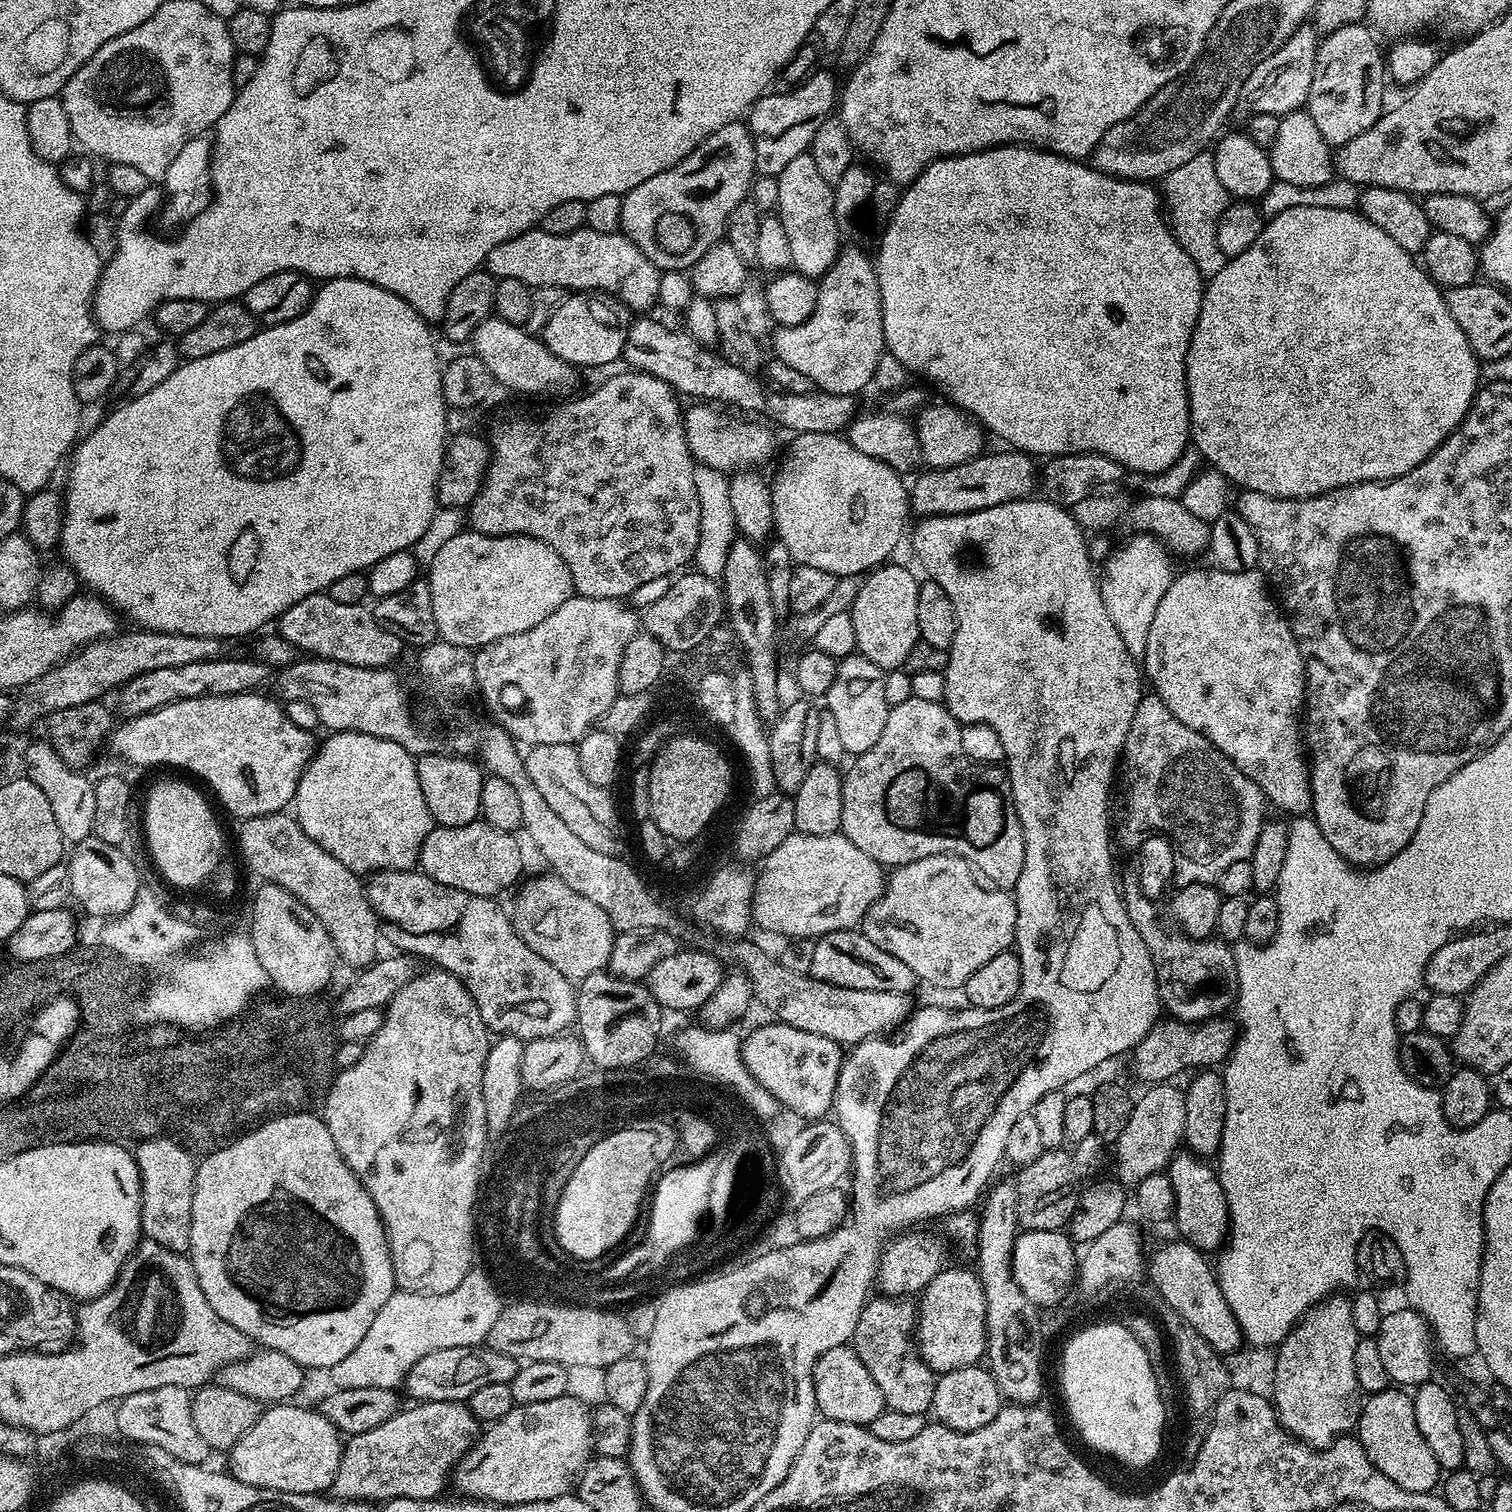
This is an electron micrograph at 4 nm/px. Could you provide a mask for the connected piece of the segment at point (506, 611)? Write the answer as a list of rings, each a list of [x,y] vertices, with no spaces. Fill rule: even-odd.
[[[462,531],[454,538],[450,538],[450,542],[446,542],[446,546],[442,546],[442,550],[438,550],[434,562],[427,565],[426,572],[428,572],[426,579],[430,586],[430,598],[434,598],[434,622],[436,623],[437,637],[443,643],[462,646],[469,650],[479,650],[486,644],[492,644],[495,640],[501,640],[510,634],[522,634],[522,630],[530,630],[530,626],[538,626],[538,622],[550,618],[550,614],[554,614],[554,610],[558,610],[558,606],[562,606],[562,602],[566,602],[574,592],[570,570],[566,566],[566,562],[562,562],[559,554],[546,542],[535,540],[529,536],[487,536],[481,532]]]

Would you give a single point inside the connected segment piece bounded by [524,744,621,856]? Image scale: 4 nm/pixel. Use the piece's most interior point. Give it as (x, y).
(589, 810)

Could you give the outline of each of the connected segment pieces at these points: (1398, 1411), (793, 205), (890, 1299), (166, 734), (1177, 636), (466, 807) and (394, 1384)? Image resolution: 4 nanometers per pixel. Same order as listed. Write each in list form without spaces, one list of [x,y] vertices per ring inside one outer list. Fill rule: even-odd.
[[[1390,1386],[1381,1392],[1371,1393],[1363,1401],[1354,1435],[1362,1442],[1366,1458],[1370,1458],[1370,1462],[1390,1478],[1390,1482],[1398,1482],[1398,1486],[1415,1492],[1431,1492],[1441,1483],[1440,1463],[1430,1451],[1426,1438],[1422,1438],[1418,1422],[1414,1422],[1414,1402],[1403,1387]]]
[[[808,152],[793,158],[776,180],[778,194],[775,211],[786,230],[786,238],[790,241],[792,268],[804,276],[822,277],[826,274],[826,270],[830,270],[830,266],[834,266],[842,251],[841,225],[834,210],[836,194],[833,185],[828,184],[826,178],[822,178],[818,165]]]
[[[873,1295],[865,1303],[862,1314],[858,1314],[858,1326],[854,1326],[850,1341],[850,1347],[856,1351],[858,1358],[862,1358],[862,1366],[866,1366],[874,1382],[878,1382],[878,1390],[882,1390],[885,1405],[901,1414],[925,1414],[931,1409],[934,1398],[937,1373],[921,1358],[914,1339],[917,1311],[917,1305],[907,1296]]]
[[[243,692],[242,694],[234,694],[233,696],[203,696],[202,698],[190,698],[182,702],[174,702],[165,708],[148,712],[145,716],[134,716],[125,719],[123,721],[125,724],[121,728],[119,725],[113,731],[110,737],[110,748],[112,744],[113,750],[122,759],[133,760],[134,763],[141,764],[144,768],[152,768],[155,764],[169,764],[172,768],[185,768],[186,771],[193,772],[196,776],[201,776],[216,791],[216,796],[224,803],[225,810],[233,812],[234,815],[240,816],[239,818],[261,816],[262,814],[270,814],[271,812],[283,812],[296,799],[296,787],[300,781],[300,776],[308,769],[308,763],[315,756],[318,740],[315,740],[317,737],[313,733],[294,726],[294,722],[290,722],[290,718],[284,713],[283,707],[275,699],[273,700],[267,700],[264,694],[260,692]]]
[[[1215,566],[1207,567],[1181,576],[1179,573],[1163,595],[1151,623],[1142,663],[1147,683],[1152,683],[1151,691],[1160,697],[1166,710],[1226,754],[1262,790],[1271,807],[1273,804],[1284,812],[1296,812],[1292,814],[1307,813],[1312,807],[1312,778],[1302,739],[1306,689],[1300,640],[1292,632],[1287,615],[1274,603],[1263,572],[1222,572]]]
[[[435,752],[419,757],[416,760],[416,769],[418,786],[422,786],[422,798],[426,798],[426,810],[430,810],[433,825],[453,828],[481,819],[480,803],[486,776],[475,759],[464,754]]]
[[[468,1276],[452,1295],[433,1296],[431,1299],[423,1292],[397,1290],[390,1298],[386,1298],[386,1306],[382,1306],[382,1310],[374,1314],[374,1322],[370,1322],[370,1330],[366,1330],[362,1342],[358,1342],[358,1346],[354,1346],[354,1350],[350,1350],[350,1354],[346,1354],[346,1358],[342,1358],[342,1362],[338,1362],[330,1370],[331,1387],[342,1390],[358,1390],[358,1386],[399,1389],[418,1358],[426,1358],[426,1354],[434,1350],[447,1350],[450,1346],[483,1345],[490,1334],[490,1326],[494,1326],[499,1317],[496,1296],[482,1276]]]

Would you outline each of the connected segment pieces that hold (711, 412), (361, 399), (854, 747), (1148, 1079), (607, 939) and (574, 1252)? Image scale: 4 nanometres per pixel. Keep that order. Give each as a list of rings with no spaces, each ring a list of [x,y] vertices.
[[[702,402],[693,403],[684,412],[684,433],[687,446],[693,459],[701,465],[734,474],[738,471],[749,471],[760,468],[774,454],[776,440],[773,434],[762,424],[750,422],[748,418],[734,418],[722,412],[721,409]]]
[[[338,278],[338,279],[337,279],[337,280],[325,280],[325,281],[323,281],[323,283],[321,283],[321,284],[320,284],[320,285],[319,285],[319,287],[317,287],[317,288],[316,288],[316,289],[315,289],[315,292],[314,292],[314,295],[313,295],[313,297],[312,297],[312,301],[310,301],[310,303],[309,303],[309,304],[308,304],[308,309],[307,309],[307,310],[305,310],[305,311],[304,311],[304,312],[303,312],[303,313],[302,313],[302,314],[301,314],[301,316],[299,316],[299,317],[298,317],[298,318],[294,318],[294,319],[293,319],[293,320],[291,320],[291,321],[290,321],[290,322],[286,322],[286,323],[285,323],[285,324],[269,324],[269,325],[267,325],[267,326],[264,326],[264,327],[261,327],[261,328],[260,328],[260,329],[259,329],[259,330],[258,330],[258,331],[256,331],[256,333],[255,333],[255,334],[253,334],[253,335],[252,335],[252,336],[251,336],[251,337],[250,337],[250,338],[246,338],[246,342],[238,342],[238,346],[230,346],[230,350],[218,350],[218,354],[210,354],[210,355],[208,355],[208,356],[207,356],[207,358],[194,358],[194,359],[193,359],[193,360],[184,360],[184,361],[183,361],[183,363],[181,363],[181,365],[180,365],[180,367],[178,367],[178,368],[176,368],[176,369],[175,369],[175,370],[174,370],[174,374],[170,374],[170,378],[166,378],[166,382],[162,382],[162,383],[160,383],[160,385],[158,385],[158,386],[154,386],[154,390],[150,390],[150,394],[142,394],[142,395],[141,395],[141,396],[137,396],[137,395],[133,395],[133,396],[132,396],[132,397],[131,397],[131,399],[132,399],[132,400],[128,400],[128,401],[126,401],[126,402],[125,402],[125,404],[124,404],[124,405],[122,405],[122,406],[121,406],[121,408],[116,408],[116,409],[114,409],[114,410],[113,410],[113,412],[112,412],[112,413],[110,413],[110,414],[109,414],[109,416],[108,416],[108,417],[106,417],[106,418],[105,418],[105,420],[104,420],[104,421],[102,421],[102,422],[101,422],[101,424],[100,424],[100,425],[98,425],[98,426],[97,426],[97,428],[96,428],[96,429],[94,429],[94,430],[93,430],[93,432],[92,432],[92,433],[90,433],[90,434],[89,434],[89,436],[88,436],[88,437],[86,437],[86,438],[85,438],[85,440],[84,440],[84,437],[83,437],[83,439],[81,439],[81,440],[80,440],[80,441],[79,441],[79,443],[77,443],[77,444],[76,444],[76,445],[75,445],[75,448],[74,448],[74,451],[73,451],[73,452],[72,452],[72,453],[71,453],[71,456],[70,456],[70,463],[69,463],[69,464],[68,464],[68,465],[67,465],[67,468],[68,468],[68,467],[69,467],[69,468],[68,468],[68,485],[66,485],[66,486],[65,486],[65,488],[62,488],[62,499],[63,499],[63,502],[64,502],[64,525],[63,525],[63,526],[62,526],[62,534],[61,534],[61,535],[60,535],[60,543],[59,543],[59,545],[58,545],[58,548],[59,548],[59,551],[61,551],[61,550],[62,550],[62,551],[64,551],[64,556],[62,556],[62,560],[63,560],[63,563],[65,563],[65,564],[67,564],[67,565],[68,565],[68,567],[70,567],[70,568],[72,568],[72,569],[73,569],[73,570],[74,570],[74,571],[75,571],[75,572],[76,572],[76,577],[77,577],[77,579],[79,579],[79,580],[80,580],[80,583],[81,583],[81,585],[83,585],[83,587],[84,587],[84,588],[85,588],[85,589],[88,589],[88,590],[91,590],[91,591],[92,591],[92,592],[93,592],[93,593],[95,593],[95,595],[97,595],[97,596],[99,596],[99,597],[101,597],[101,598],[103,598],[103,599],[105,599],[105,600],[107,600],[107,601],[108,601],[108,603],[109,603],[109,604],[111,604],[111,605],[112,605],[112,607],[113,607],[113,609],[115,609],[115,611],[116,611],[116,612],[117,612],[117,613],[119,613],[119,615],[120,615],[120,616],[121,616],[121,617],[124,617],[124,616],[129,616],[129,618],[130,618],[130,619],[132,619],[132,620],[133,620],[133,622],[134,622],[134,623],[136,623],[136,624],[133,624],[133,625],[136,625],[136,626],[139,626],[139,627],[140,627],[140,628],[141,628],[141,629],[144,629],[144,630],[147,630],[147,631],[149,631],[149,632],[165,632],[165,633],[166,633],[166,634],[192,634],[192,635],[194,635],[194,636],[213,636],[213,637],[214,637],[214,639],[215,639],[215,640],[223,640],[223,641],[225,641],[225,642],[228,642],[228,641],[231,641],[231,640],[230,640],[230,638],[231,638],[231,636],[248,636],[248,635],[250,635],[250,634],[251,634],[251,632],[256,632],[256,631],[257,631],[257,632],[256,632],[256,633],[259,633],[259,632],[260,632],[260,631],[261,631],[261,630],[264,630],[264,629],[260,629],[260,630],[259,630],[259,628],[264,628],[264,627],[266,627],[266,626],[267,626],[267,624],[268,624],[268,623],[270,623],[270,622],[271,622],[271,620],[272,620],[272,623],[273,623],[273,622],[276,622],[276,621],[279,621],[279,619],[280,619],[280,616],[281,616],[281,615],[282,615],[282,613],[284,613],[284,612],[285,612],[285,611],[286,611],[286,610],[290,610],[290,606],[294,606],[294,602],[302,602],[302,598],[306,598],[306,597],[307,597],[307,596],[313,596],[313,595],[314,595],[314,594],[318,594],[318,593],[319,593],[319,592],[323,592],[323,593],[327,593],[327,591],[328,591],[328,587],[329,587],[329,586],[331,586],[331,584],[333,584],[333,583],[334,583],[334,582],[338,582],[338,578],[342,578],[342,577],[344,577],[344,575],[345,575],[345,574],[350,574],[350,573],[351,573],[351,572],[364,572],[364,571],[365,571],[365,570],[367,570],[367,569],[369,569],[369,568],[372,568],[372,567],[373,567],[373,566],[374,566],[374,565],[376,565],[376,564],[377,564],[377,563],[378,563],[378,562],[382,562],[382,558],[387,558],[387,556],[388,556],[388,555],[390,555],[390,554],[398,554],[398,553],[399,553],[399,552],[407,552],[407,551],[409,551],[409,550],[412,550],[412,549],[415,549],[415,546],[416,546],[416,543],[417,543],[417,542],[418,542],[418,538],[422,538],[422,534],[423,534],[423,533],[425,533],[425,531],[426,531],[426,526],[430,526],[430,518],[434,518],[434,514],[435,514],[435,513],[436,513],[436,510],[437,510],[437,507],[438,507],[438,505],[437,505],[437,502],[436,502],[436,487],[437,487],[437,486],[438,486],[438,478],[439,478],[439,477],[440,477],[440,471],[441,471],[441,470],[442,470],[442,466],[443,466],[443,465],[444,465],[444,449],[445,449],[445,448],[447,448],[447,447],[448,447],[448,441],[449,441],[449,439],[450,439],[450,431],[449,431],[449,432],[448,432],[448,415],[450,415],[450,409],[449,409],[449,406],[448,406],[448,403],[446,403],[446,402],[445,402],[445,401],[444,401],[444,395],[443,395],[443,394],[442,394],[442,359],[441,359],[441,360],[440,360],[440,356],[439,356],[439,354],[438,354],[438,353],[436,353],[436,344],[435,344],[435,342],[434,342],[434,341],[432,341],[432,332],[431,332],[431,331],[432,331],[432,332],[433,332],[433,329],[432,329],[432,328],[431,328],[431,327],[429,327],[429,325],[428,325],[428,324],[427,324],[427,323],[424,323],[424,322],[422,322],[422,321],[421,321],[421,319],[420,319],[420,317],[419,317],[419,316],[417,316],[417,315],[415,315],[415,314],[414,314],[414,313],[413,313],[413,311],[412,311],[412,309],[411,309],[411,308],[409,308],[409,307],[407,307],[407,306],[406,306],[406,305],[405,305],[405,303],[404,303],[404,301],[402,301],[402,300],[397,300],[397,299],[396,299],[396,296],[395,296],[395,295],[394,295],[394,294],[393,294],[393,293],[392,293],[392,292],[391,292],[391,291],[390,291],[390,290],[382,290],[382,286],[374,286],[374,285],[373,285],[373,284],[371,284],[371,283],[370,283],[370,282],[366,282],[366,281],[365,281],[365,280],[355,280],[355,279],[354,279],[354,278]]]
[[[859,654],[847,656],[836,665],[834,683],[830,685],[826,697],[826,711],[838,725],[838,739],[849,757],[861,756],[874,746],[874,742],[878,742],[878,738],[882,738],[890,707],[886,702],[885,675],[885,669],[874,666],[870,658]]]
[[[1226,1016],[1212,1017],[1199,1024],[1187,1024],[1183,1020],[1162,1018],[1147,1032],[1146,1037],[1131,1054],[1132,1070],[1143,1083],[1163,1083],[1173,1079],[1174,1074],[1197,1068],[1214,1068],[1232,1055],[1235,1044],[1236,1024]]]
[[[555,874],[540,876],[529,884],[519,885],[520,893],[510,907],[510,919],[514,930],[558,974],[566,979],[579,982],[590,978],[590,974],[605,971],[608,967],[610,950],[618,935],[613,928],[610,918],[590,898],[582,898],[578,890],[570,890],[562,878]]]
[[[635,1127],[623,1128],[621,1132],[609,1132],[606,1139],[598,1141],[582,1158],[582,1162],[578,1162],[556,1203],[556,1240],[569,1255],[578,1260],[596,1262],[599,1256],[606,1255],[616,1243],[623,1242],[628,1227],[632,1228],[636,1224],[635,1216],[640,1212],[636,1204],[643,1200],[645,1203],[650,1192],[648,1172],[652,1166],[651,1152],[656,1139],[653,1133]]]

